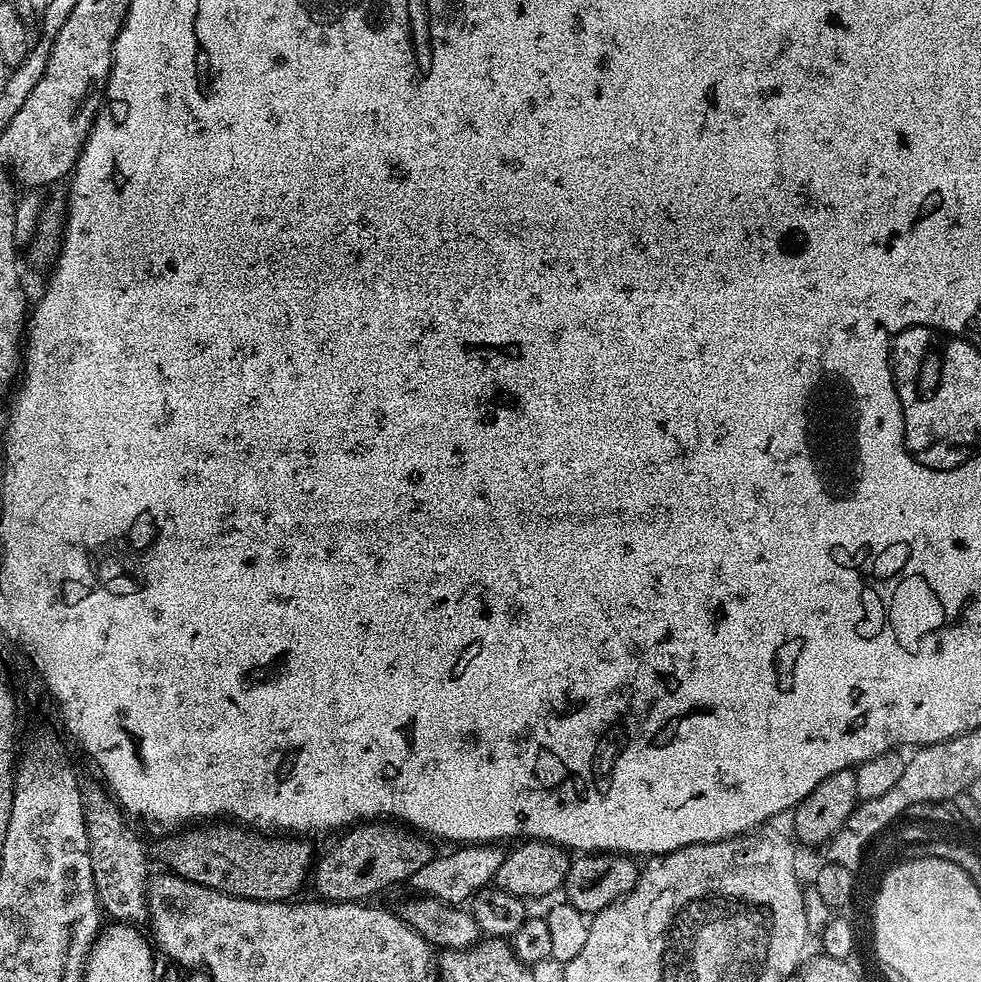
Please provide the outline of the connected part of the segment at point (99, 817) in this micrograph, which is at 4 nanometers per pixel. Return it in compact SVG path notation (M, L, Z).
M97 786L83 793L84 798L84 821L88 831L88 841L90 842L90 870L94 874L94 890L97 898L100 899L101 909L105 913L112 915L113 921L140 926L148 919L148 856L144 853L144 848L140 845L135 834L128 826L121 807L112 799L111 795L103 787Z

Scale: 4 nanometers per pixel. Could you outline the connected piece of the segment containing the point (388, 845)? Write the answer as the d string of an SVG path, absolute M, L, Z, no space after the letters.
M365 822L345 831L340 838L321 860L319 857L315 861L310 876L310 888L312 884L324 902L364 902L376 898L372 896L395 884L403 885L434 855L433 845L423 835L392 822Z

